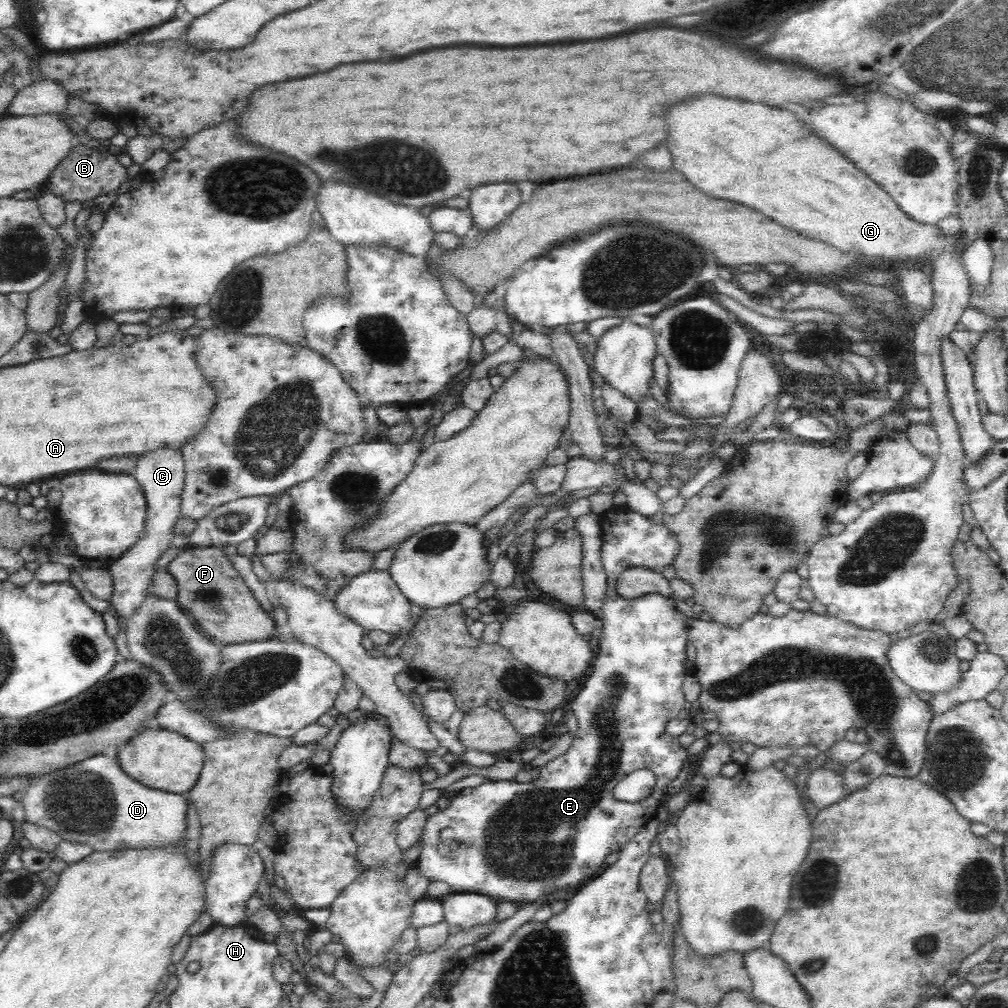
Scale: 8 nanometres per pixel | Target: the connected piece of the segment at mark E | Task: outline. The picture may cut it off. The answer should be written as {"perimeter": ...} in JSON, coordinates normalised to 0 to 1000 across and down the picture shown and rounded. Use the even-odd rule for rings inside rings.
{"perimeter":[[[603,506],[595,512],[595,517],[599,536],[596,559],[603,574],[603,585],[601,599],[593,612],[598,630],[593,635],[594,643],[590,644],[587,669],[567,695],[573,724],[560,748],[533,761],[532,773],[520,777],[510,773],[484,773],[476,780],[454,784],[442,802],[423,812],[417,829],[417,846],[410,859],[427,875],[442,875],[448,886],[474,886],[508,895],[530,895],[536,889],[577,879],[585,869],[597,863],[595,860],[601,849],[619,841],[637,817],[651,811],[655,801],[653,792],[684,758],[681,743],[662,728],[663,716],[671,714],[680,703],[678,675],[682,671],[684,615],[671,603],[668,595],[655,588],[621,594],[611,586],[611,574],[626,562],[640,562],[657,568],[666,561],[673,548],[671,533],[663,525],[647,519],[642,512],[625,506]],[[635,763],[649,767],[650,779],[645,790],[632,797],[614,795],[608,789],[608,782],[623,768]],[[452,817],[466,823],[466,837],[458,835],[448,849],[440,849],[435,843],[437,827]]]}

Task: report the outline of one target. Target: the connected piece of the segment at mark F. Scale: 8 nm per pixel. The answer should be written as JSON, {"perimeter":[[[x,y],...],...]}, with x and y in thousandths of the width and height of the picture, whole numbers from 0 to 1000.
{"perimeter":[[[186,543],[179,546],[177,552],[168,559],[165,564],[174,572],[177,589],[176,596],[179,604],[190,613],[198,627],[215,639],[234,639],[274,636],[274,616],[268,608],[264,607],[260,599],[252,592],[242,574],[236,570],[228,555],[222,553],[218,543]]]}

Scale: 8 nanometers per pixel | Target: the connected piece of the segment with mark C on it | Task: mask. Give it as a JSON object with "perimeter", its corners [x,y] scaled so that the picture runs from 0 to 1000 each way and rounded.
{"perimeter":[[[173,442],[173,444],[157,444],[157,446],[151,446],[151,448],[145,446],[145,448],[141,448],[143,452],[137,452],[135,464],[131,469],[142,484],[146,498],[146,513],[144,529],[141,531],[141,534],[118,555],[108,558],[108,569],[110,569],[113,581],[113,588],[111,595],[108,596],[108,603],[115,607],[114,610],[120,614],[121,618],[127,615],[132,607],[135,606],[135,603],[138,603],[138,600],[146,593],[148,588],[147,577],[149,577],[151,569],[154,567],[153,556],[157,556],[161,548],[168,544],[171,522],[173,522],[175,514],[180,511],[180,492],[184,481],[184,460],[180,446],[181,444],[176,442]]]}

